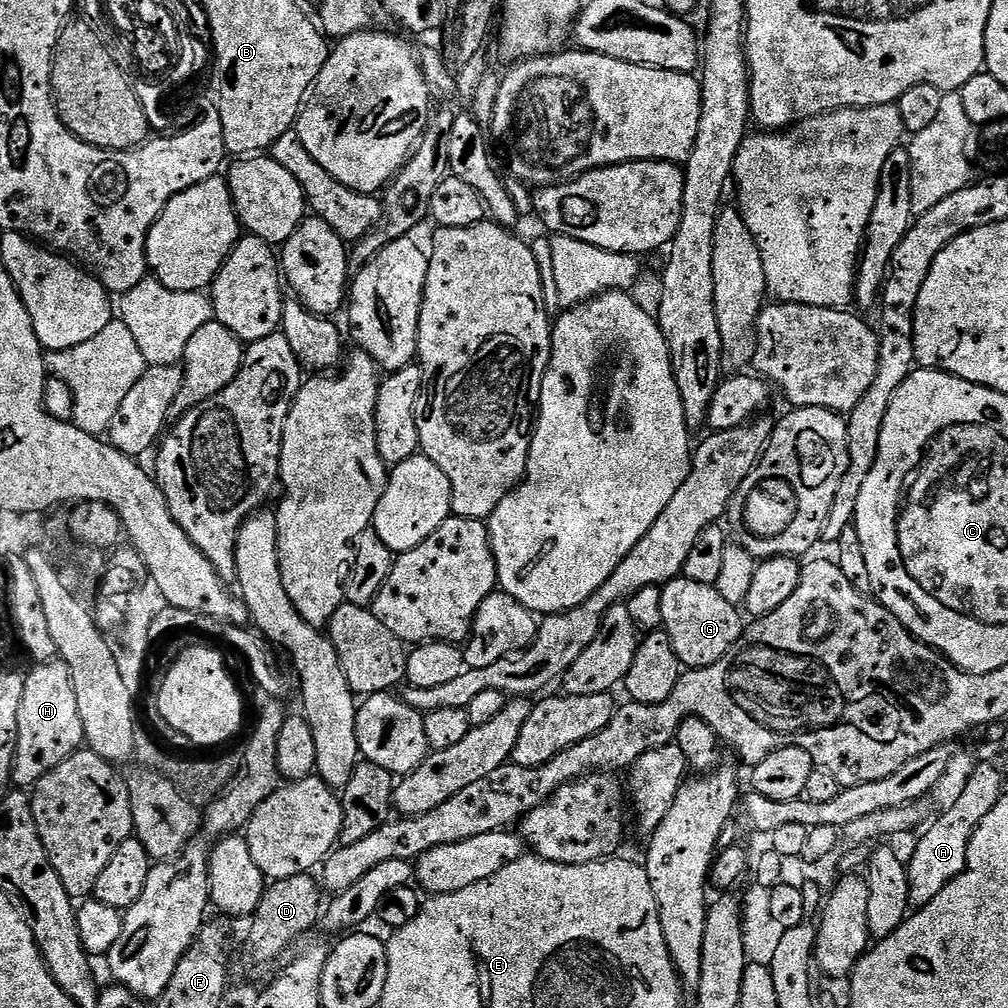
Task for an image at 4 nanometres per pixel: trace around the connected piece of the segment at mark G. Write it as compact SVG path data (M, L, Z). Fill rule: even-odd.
M683 578L669 580L663 585L662 625L685 669L705 668L718 662L736 644L742 635L741 609L726 602L720 591L710 584L690 582Z

